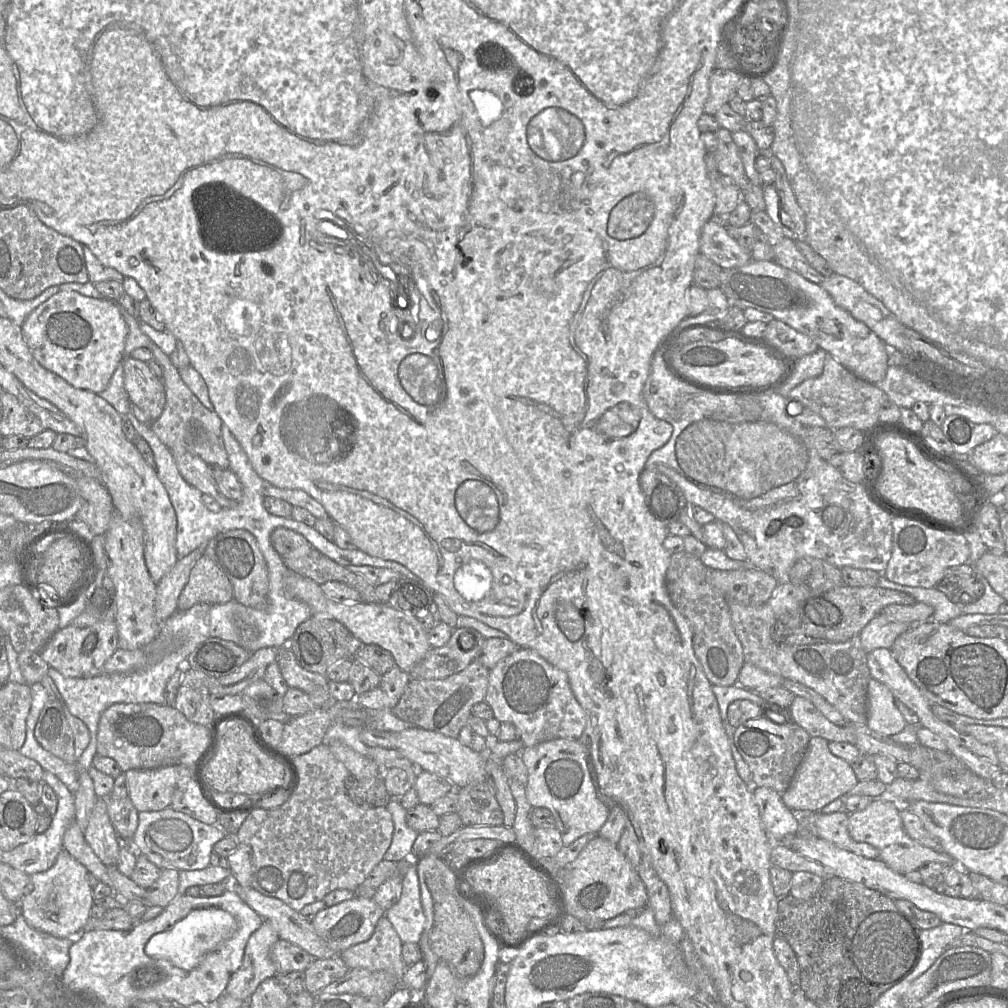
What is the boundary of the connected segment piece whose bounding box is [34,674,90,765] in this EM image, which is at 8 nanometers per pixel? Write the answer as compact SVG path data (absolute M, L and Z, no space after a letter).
M48 674L41 680L41 684L47 692L48 700L37 720L34 731L35 738L48 752L67 763L76 765L90 742L89 730L82 720L69 712L61 694Z

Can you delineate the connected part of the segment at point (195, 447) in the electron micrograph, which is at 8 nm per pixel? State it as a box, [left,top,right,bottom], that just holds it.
[148,343,229,469]

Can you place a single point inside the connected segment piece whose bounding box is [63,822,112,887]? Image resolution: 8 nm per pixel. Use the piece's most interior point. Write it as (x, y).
(74, 842)

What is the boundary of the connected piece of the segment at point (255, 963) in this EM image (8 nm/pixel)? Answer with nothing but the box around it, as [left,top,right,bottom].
[225,921,279,1001]

